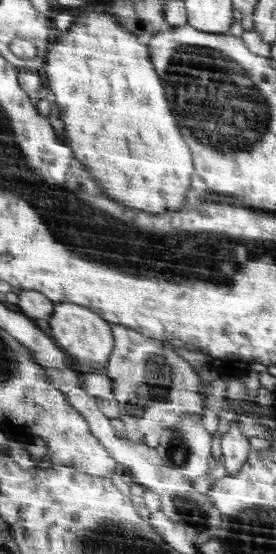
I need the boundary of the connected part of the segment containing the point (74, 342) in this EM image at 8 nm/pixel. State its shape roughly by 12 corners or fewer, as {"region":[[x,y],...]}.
{"region":[[57,303],[53,340],[68,355],[106,364],[108,321],[74,303]]}

